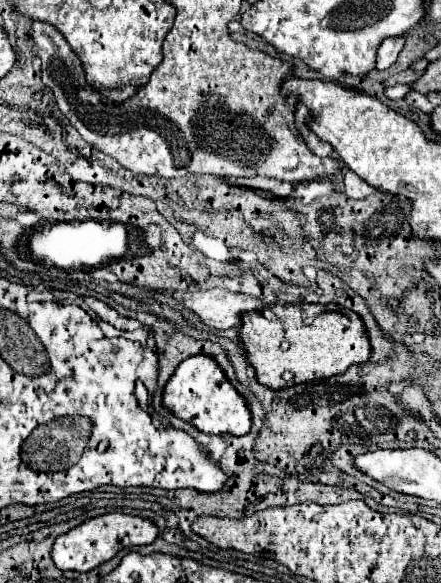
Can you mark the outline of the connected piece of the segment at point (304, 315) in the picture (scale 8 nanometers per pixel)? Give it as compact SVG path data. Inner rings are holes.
M287 304L245 314L241 340L249 362L257 372L257 380L273 390L279 390L291 384L327 380L335 374L343 374L355 364L365 364L371 358L371 344L363 320L359 320L355 312L347 308L335 310L335 306L337 304ZM285 370L293 374L291 382L283 380Z

